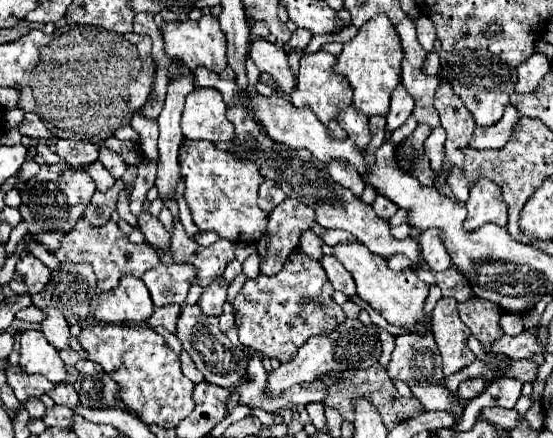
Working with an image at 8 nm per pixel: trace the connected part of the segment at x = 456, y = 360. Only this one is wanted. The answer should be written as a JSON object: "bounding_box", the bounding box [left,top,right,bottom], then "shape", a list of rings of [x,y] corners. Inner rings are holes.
{"bounding_box":[431,298,475,376],"shape":[[[439,298],[431,316],[431,328],[443,358],[445,376],[459,372],[475,360],[475,354],[467,346],[467,338],[471,336],[471,332],[461,322],[455,300]]]}

